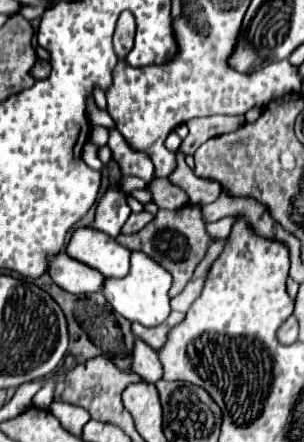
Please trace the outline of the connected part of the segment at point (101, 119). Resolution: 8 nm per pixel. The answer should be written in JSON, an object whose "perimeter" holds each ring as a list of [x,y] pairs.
{"perimeter":[[[89,97],[87,104],[87,117],[89,117],[92,125],[103,126],[107,129],[116,128],[116,125],[108,112],[99,109],[92,97]]]}

